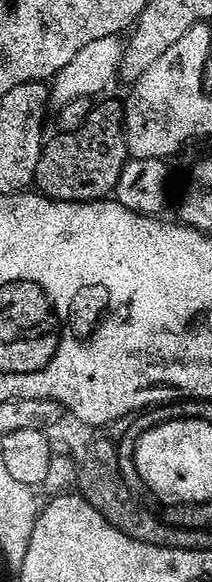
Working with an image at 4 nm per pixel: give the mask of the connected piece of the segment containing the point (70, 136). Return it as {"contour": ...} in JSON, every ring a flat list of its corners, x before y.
{"contour":[[97,101,86,120,82,120,82,128,53,135,45,141,40,153,35,189,59,202,99,202,107,199,117,189,119,177,130,159,123,105,119,101]]}

